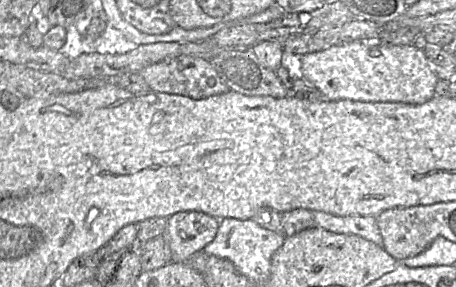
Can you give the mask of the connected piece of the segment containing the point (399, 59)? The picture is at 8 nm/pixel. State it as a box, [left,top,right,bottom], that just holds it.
[302,40,439,104]

